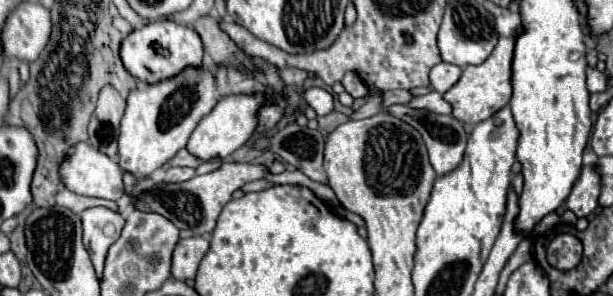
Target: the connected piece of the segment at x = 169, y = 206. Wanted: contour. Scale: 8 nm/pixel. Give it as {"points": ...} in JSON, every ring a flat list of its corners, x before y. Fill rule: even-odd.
{"points":[[222,163,218,169,214,169,212,173,206,175,196,175,190,181,178,183,178,185,166,185,166,183,154,183,150,177,148,179,140,179,140,183,134,185,134,193,140,193,138,203,140,205,148,205,142,207,144,213,158,213,164,215,168,221,172,221,178,229,192,229,194,235,206,235,214,231,216,219,222,211,222,207,232,199,232,193,236,189,240,189,244,183,248,181,256,181,256,179,266,179,272,183,298,183,298,185,306,185,310,187,322,201,326,201,328,205,332,205,334,209,344,209,340,205,340,201,336,199,334,191,328,185,322,183,314,183,310,181,302,171,282,171,278,175,270,173,268,167,264,165,256,165,256,163],[148,195,148,199,144,199]]}

